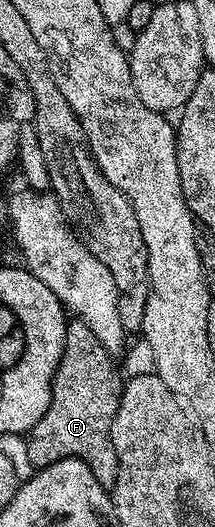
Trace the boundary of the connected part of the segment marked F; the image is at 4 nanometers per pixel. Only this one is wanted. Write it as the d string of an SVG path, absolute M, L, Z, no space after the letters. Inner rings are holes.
M68 321L65 348L51 385L49 408L45 412L45 416L41 416L41 420L37 420L37 424L29 431L27 438L29 460L32 467L42 468L62 458L82 458L85 464L89 464L93 476L97 476L101 485L108 488L114 486L117 480L117 452L113 448L111 425L117 416L123 387L124 383L121 381L116 359L101 344L101 340L97 340L97 336L93 336L93 332L84 322Z

